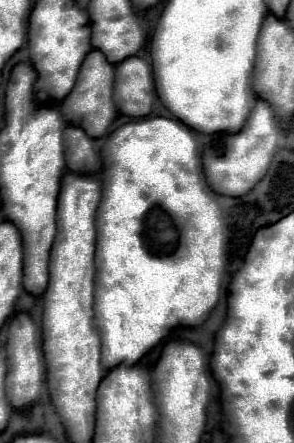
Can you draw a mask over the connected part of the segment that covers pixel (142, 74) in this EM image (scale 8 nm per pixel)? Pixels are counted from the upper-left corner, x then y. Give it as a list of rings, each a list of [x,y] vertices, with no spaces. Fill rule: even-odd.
[[[128,57],[122,65],[116,65],[114,103],[122,115],[146,117],[152,111],[154,81],[150,65],[140,57]],[[122,67],[122,69],[118,69]]]

